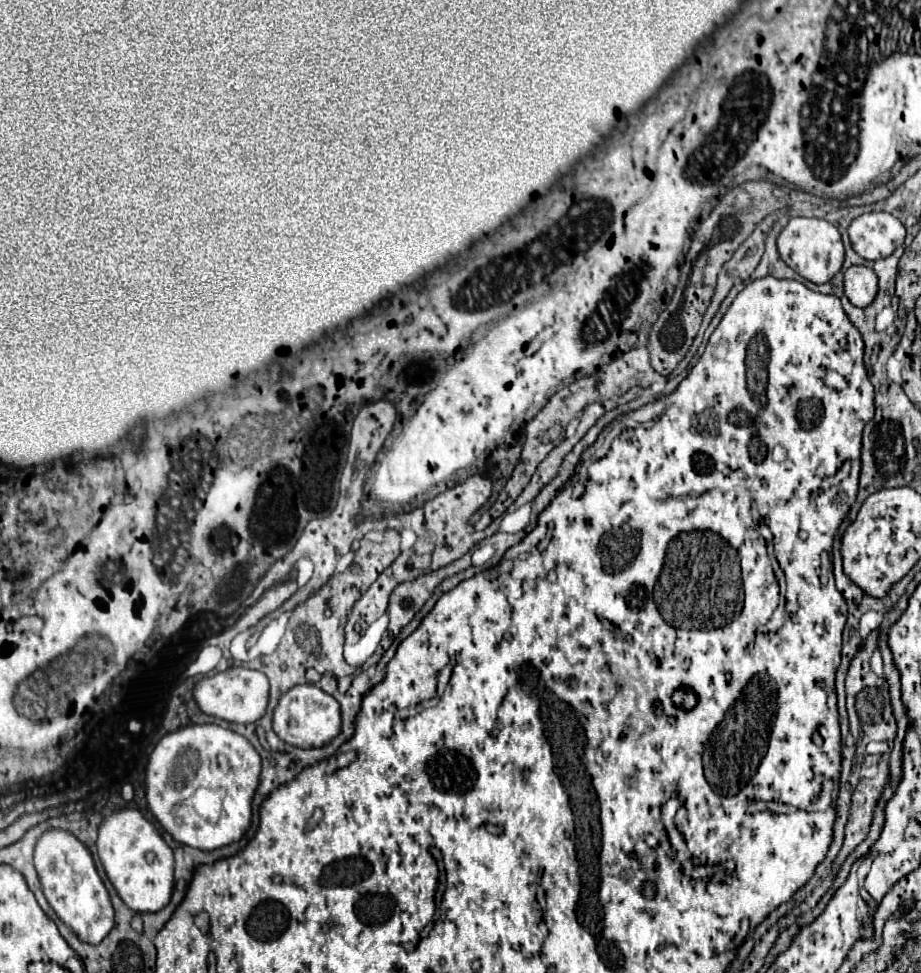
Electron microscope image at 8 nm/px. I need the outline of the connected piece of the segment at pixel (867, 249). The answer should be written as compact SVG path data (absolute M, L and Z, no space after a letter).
M865 212L849 226L849 242L865 260L879 260L903 246L905 226L885 212Z

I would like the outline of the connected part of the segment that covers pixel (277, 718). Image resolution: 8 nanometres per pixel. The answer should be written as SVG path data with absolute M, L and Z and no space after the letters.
M299 684L281 696L273 714L275 734L297 748L321 748L341 732L341 706L339 702L317 688L315 684Z

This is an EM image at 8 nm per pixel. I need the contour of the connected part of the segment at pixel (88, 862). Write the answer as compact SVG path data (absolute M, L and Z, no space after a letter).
M53 828L37 840L35 868L43 894L61 922L65 922L81 942L99 944L113 928L113 906L109 902L107 888L97 874L91 852L73 834Z

